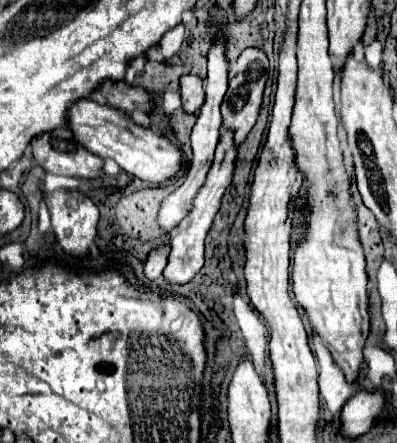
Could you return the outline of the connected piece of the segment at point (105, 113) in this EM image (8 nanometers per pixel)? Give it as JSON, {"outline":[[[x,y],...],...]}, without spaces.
{"outline":[[[90,98],[76,100],[68,108],[68,128],[72,130],[74,138],[80,140],[80,144],[88,148],[92,154],[100,158],[116,160],[116,164],[122,170],[126,170],[132,176],[138,176],[144,182],[150,182],[152,186],[164,184],[180,170],[184,162],[180,148],[174,146],[170,140],[152,132],[150,128],[142,128],[134,124],[122,110],[102,106]]]}

